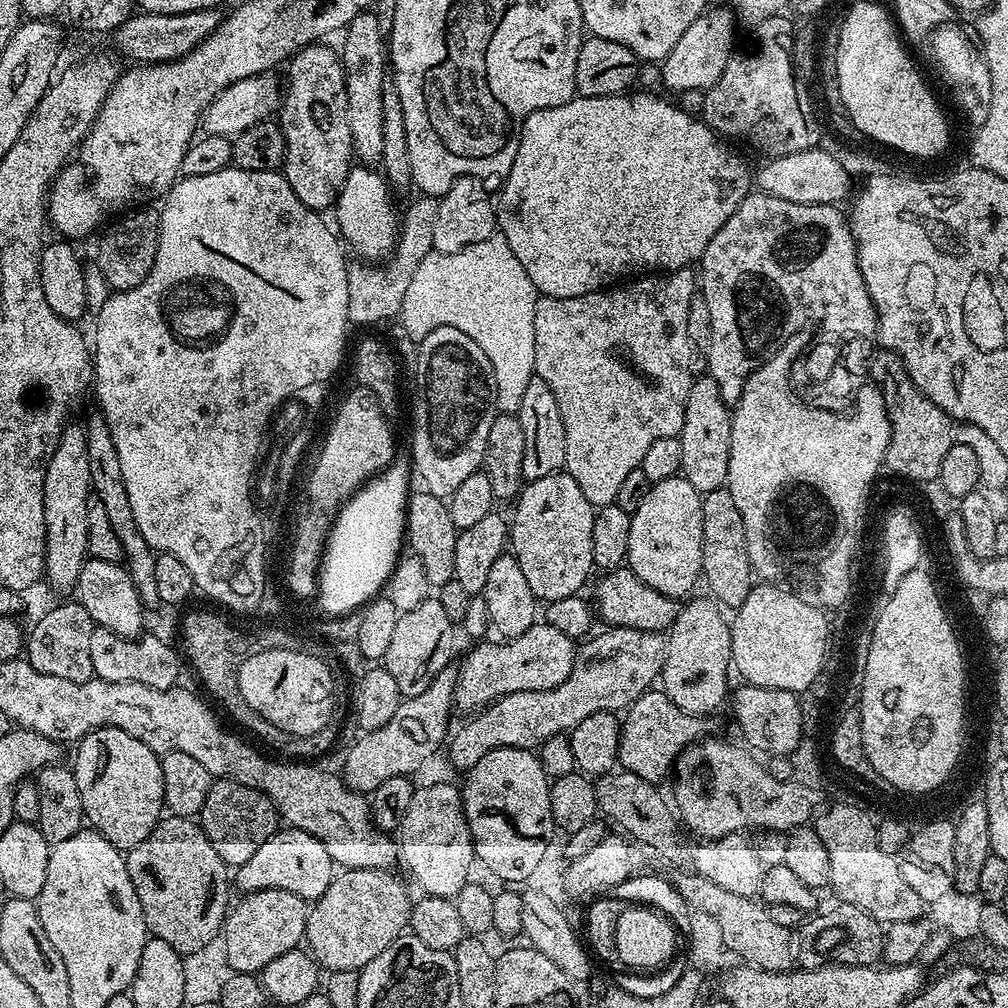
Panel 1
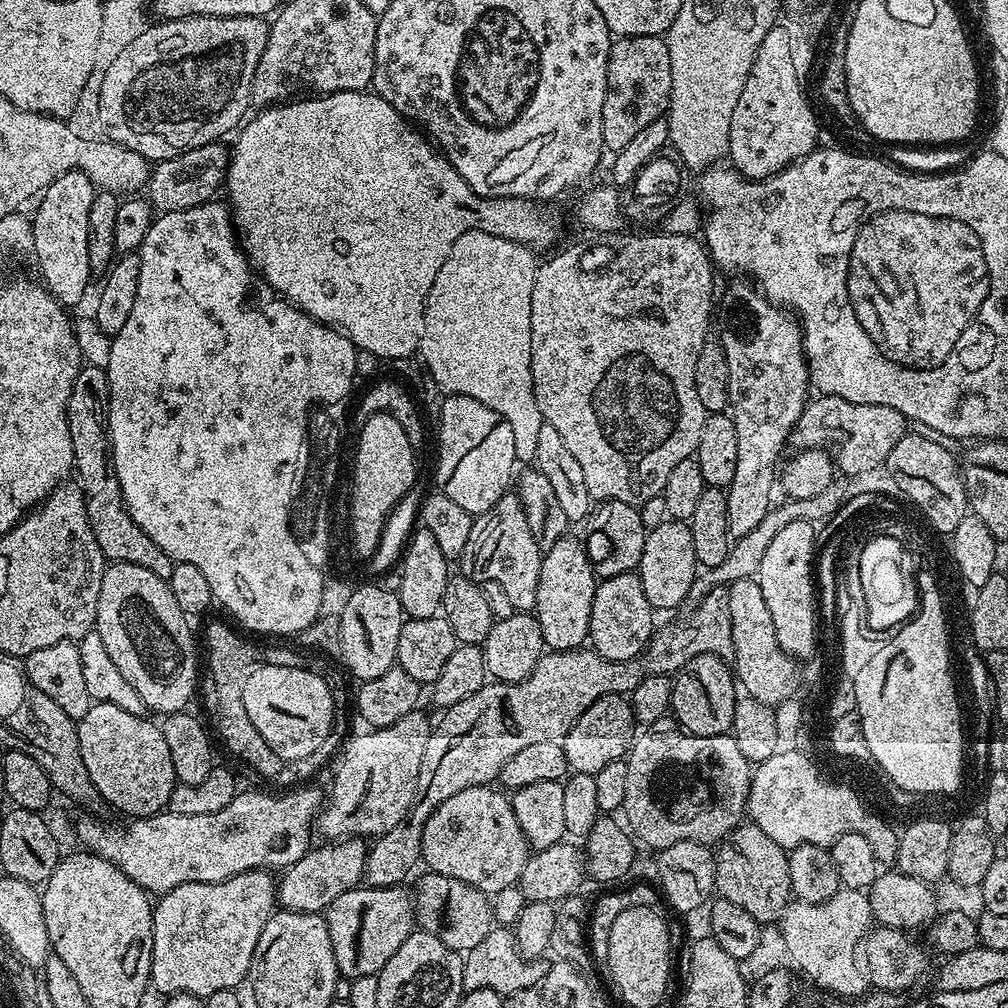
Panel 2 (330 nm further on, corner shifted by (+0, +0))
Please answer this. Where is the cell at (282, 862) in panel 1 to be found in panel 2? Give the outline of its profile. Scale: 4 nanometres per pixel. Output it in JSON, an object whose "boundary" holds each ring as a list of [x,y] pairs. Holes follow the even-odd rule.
{"boundary":[[[262,868],[243,872],[234,878],[226,878],[217,884],[210,882],[179,884],[174,886],[174,890],[163,893],[155,901],[152,910],[154,938],[151,987],[157,988],[164,998],[177,996],[183,992],[207,998],[218,990],[236,988],[246,980],[252,968],[254,946],[258,946],[258,938],[262,938],[262,926],[266,926],[277,904],[277,877],[271,871]]]}

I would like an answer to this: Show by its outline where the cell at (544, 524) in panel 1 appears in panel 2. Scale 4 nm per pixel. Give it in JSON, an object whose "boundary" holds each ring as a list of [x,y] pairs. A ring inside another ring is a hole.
{"boundary":[[[565,534],[541,555],[534,615],[542,630],[545,649],[565,652],[581,647],[588,640],[590,610],[594,606],[597,583],[598,575],[596,576],[591,562],[588,561],[587,550],[572,534]]]}

